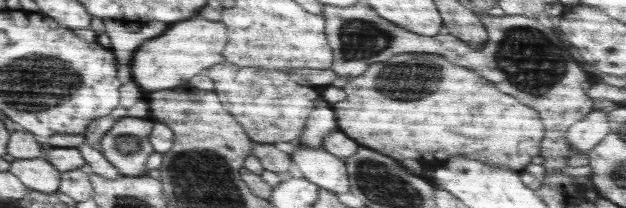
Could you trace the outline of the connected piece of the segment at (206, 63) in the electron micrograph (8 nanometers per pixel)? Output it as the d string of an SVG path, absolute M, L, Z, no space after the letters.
M200 16L172 24L158 38L146 40L132 58L132 78L144 92L156 92L180 86L196 76L200 70L224 62L222 50L226 44L226 26L222 22L210 22Z

